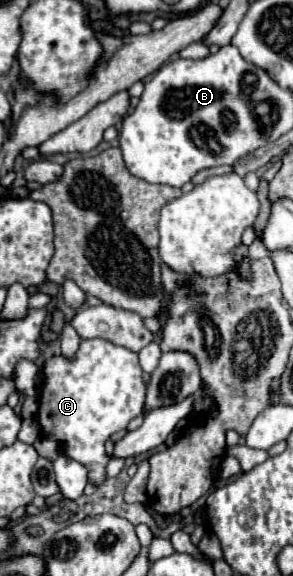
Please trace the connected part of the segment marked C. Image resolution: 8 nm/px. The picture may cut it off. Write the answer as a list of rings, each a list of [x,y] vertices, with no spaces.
[[[93,338],[81,342],[73,360],[57,356],[45,362],[43,372],[45,390],[37,414],[41,432],[63,442],[65,456],[89,468],[89,482],[103,482],[109,462],[105,440],[109,440],[113,432],[125,430],[127,424],[143,412],[145,382],[137,354],[107,340]]]

